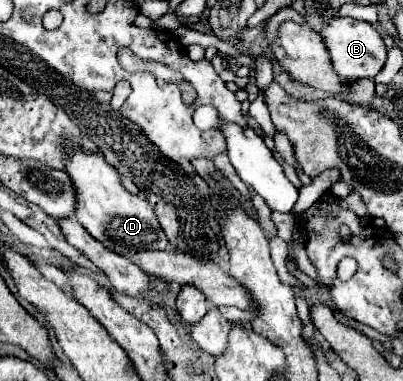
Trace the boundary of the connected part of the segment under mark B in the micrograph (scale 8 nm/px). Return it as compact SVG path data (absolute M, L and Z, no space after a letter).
M332 18L326 22L326 28L322 30L324 44L330 52L332 64L336 72L346 80L362 80L362 78L374 78L384 62L386 62L386 46L376 28L364 20L354 18Z

